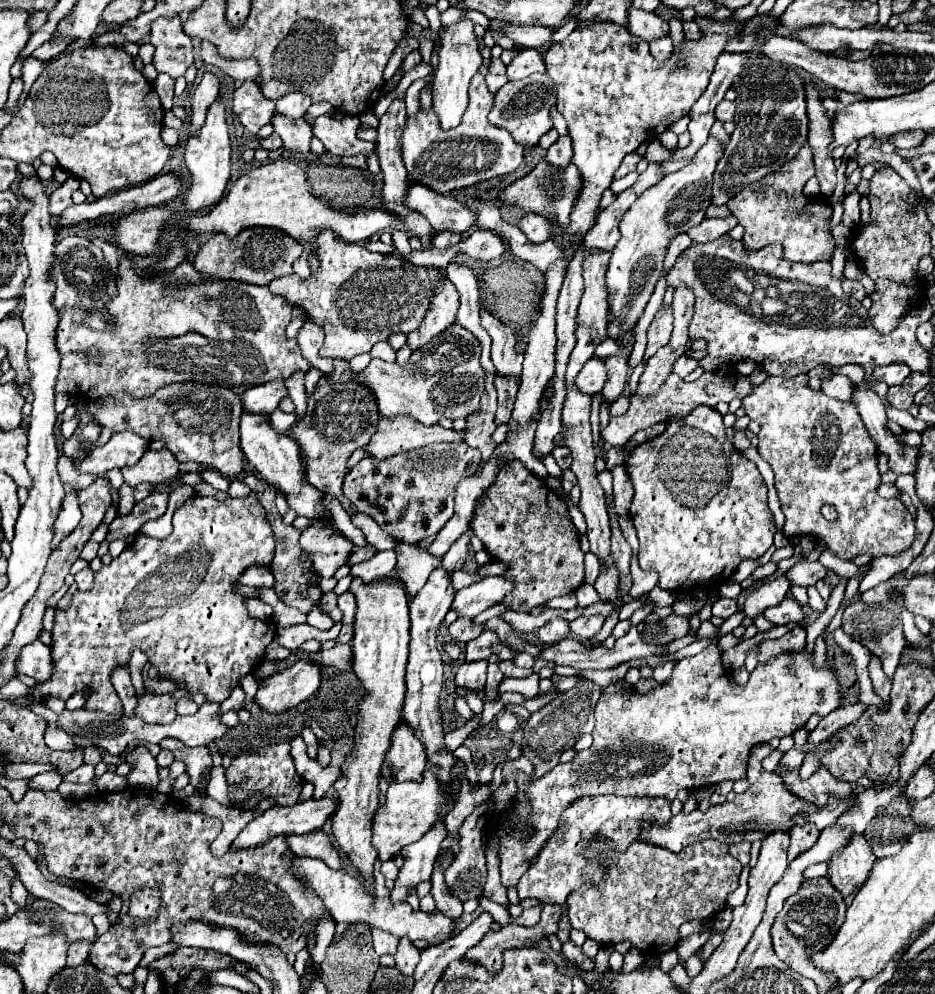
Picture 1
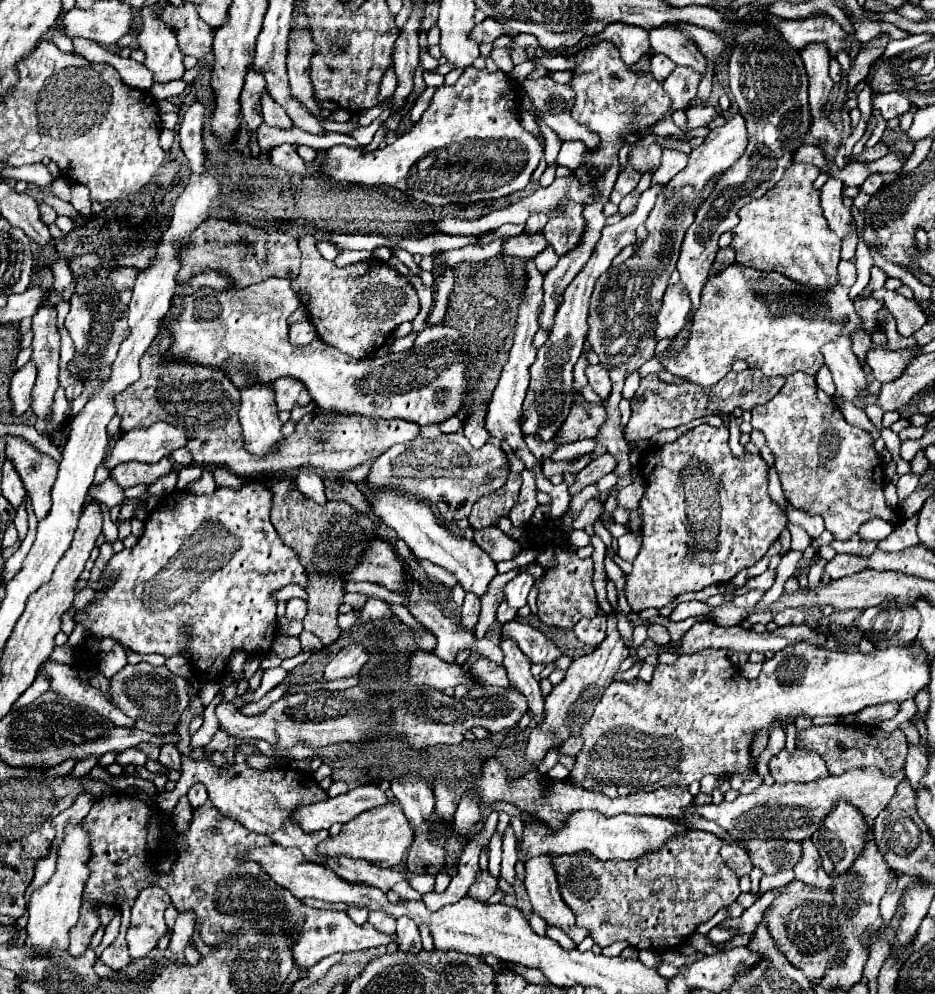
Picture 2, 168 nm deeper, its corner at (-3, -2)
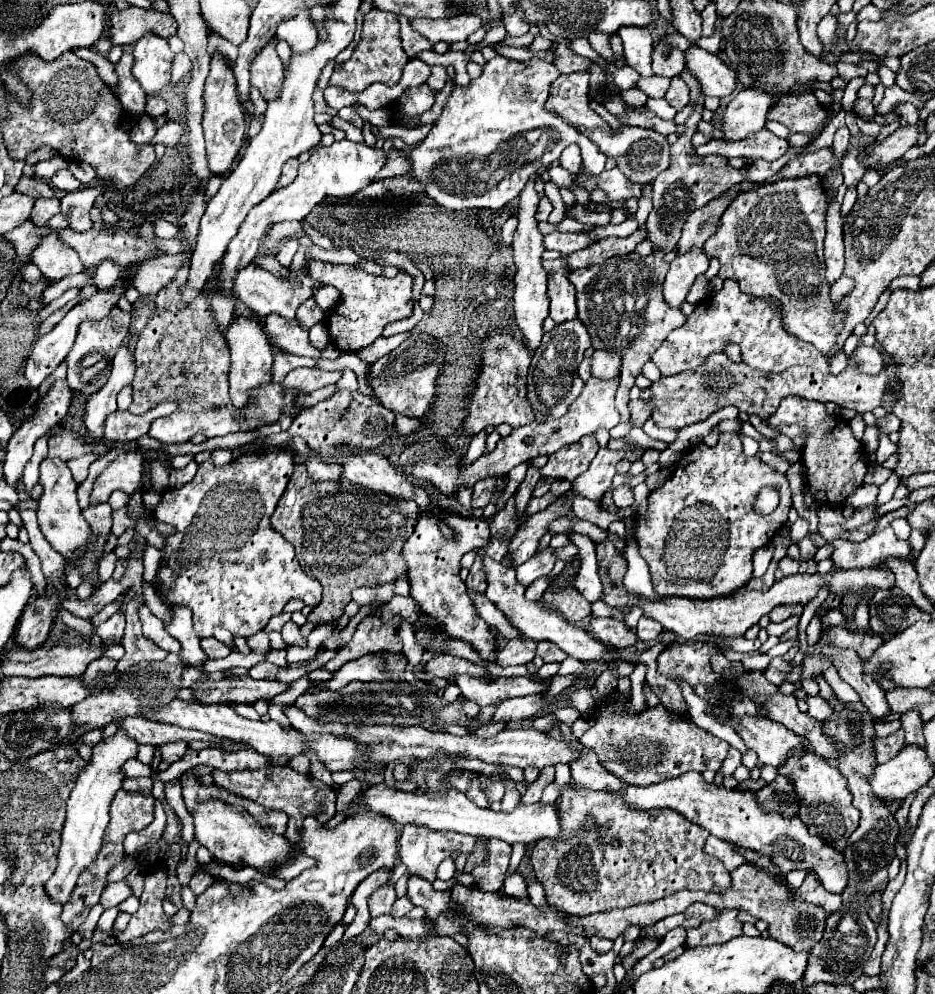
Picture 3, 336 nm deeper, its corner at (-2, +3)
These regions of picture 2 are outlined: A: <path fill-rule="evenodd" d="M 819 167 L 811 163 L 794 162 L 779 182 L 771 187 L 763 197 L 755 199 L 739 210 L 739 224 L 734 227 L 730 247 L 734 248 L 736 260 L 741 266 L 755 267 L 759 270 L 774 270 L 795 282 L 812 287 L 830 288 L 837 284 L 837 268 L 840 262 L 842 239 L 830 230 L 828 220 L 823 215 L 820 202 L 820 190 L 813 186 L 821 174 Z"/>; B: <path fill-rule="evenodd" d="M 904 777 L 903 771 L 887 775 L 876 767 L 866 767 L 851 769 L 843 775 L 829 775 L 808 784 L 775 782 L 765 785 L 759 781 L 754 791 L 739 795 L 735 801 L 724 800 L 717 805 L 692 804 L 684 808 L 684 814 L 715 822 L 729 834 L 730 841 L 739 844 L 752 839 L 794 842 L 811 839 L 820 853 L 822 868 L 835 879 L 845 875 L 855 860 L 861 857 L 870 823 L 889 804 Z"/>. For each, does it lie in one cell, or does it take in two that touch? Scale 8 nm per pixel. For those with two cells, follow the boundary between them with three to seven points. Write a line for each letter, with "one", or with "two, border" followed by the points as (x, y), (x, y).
A: one
B: two, border (869, 823), (848, 801), (840, 799), (824, 817), (821, 825), (810, 838)

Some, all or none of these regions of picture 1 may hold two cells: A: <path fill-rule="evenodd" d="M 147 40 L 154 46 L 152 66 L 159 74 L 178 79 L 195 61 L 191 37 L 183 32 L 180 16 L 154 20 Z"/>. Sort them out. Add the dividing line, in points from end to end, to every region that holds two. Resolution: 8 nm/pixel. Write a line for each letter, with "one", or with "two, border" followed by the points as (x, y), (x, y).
A: one

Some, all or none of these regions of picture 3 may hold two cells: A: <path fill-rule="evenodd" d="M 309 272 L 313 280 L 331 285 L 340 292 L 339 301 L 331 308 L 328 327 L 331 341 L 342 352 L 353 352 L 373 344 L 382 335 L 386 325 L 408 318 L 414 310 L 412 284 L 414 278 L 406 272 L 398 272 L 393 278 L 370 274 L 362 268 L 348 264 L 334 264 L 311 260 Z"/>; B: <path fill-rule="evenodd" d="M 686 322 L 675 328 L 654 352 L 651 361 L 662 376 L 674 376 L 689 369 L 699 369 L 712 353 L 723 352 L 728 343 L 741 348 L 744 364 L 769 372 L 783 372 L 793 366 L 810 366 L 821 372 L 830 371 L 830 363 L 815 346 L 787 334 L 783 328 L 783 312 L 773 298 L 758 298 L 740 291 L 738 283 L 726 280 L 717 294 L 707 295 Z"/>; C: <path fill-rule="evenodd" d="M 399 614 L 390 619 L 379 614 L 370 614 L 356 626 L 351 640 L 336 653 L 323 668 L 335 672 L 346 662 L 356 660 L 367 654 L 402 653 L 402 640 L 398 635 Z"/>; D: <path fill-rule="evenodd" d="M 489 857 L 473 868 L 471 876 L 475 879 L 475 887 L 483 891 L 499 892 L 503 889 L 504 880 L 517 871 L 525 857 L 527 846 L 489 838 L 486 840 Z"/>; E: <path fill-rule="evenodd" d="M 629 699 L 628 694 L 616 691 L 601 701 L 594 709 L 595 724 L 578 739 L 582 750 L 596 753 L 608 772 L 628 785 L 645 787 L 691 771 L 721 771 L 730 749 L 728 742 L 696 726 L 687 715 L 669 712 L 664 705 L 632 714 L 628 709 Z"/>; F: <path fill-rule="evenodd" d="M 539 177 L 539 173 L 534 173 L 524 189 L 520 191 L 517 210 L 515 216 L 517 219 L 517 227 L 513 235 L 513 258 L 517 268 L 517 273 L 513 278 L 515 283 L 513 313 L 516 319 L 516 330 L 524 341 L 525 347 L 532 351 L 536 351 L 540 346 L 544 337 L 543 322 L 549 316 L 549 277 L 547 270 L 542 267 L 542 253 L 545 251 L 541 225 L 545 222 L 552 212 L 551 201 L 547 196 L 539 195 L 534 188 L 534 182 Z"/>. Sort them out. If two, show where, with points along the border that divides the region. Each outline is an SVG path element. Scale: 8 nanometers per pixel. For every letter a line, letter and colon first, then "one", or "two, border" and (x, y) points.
A: one
B: one
C: one
D: two, border (511, 845), (509, 862), (505, 878)
E: one
F: two, border (542, 196), (538, 200), (536, 210), (536, 218), (540, 225)

